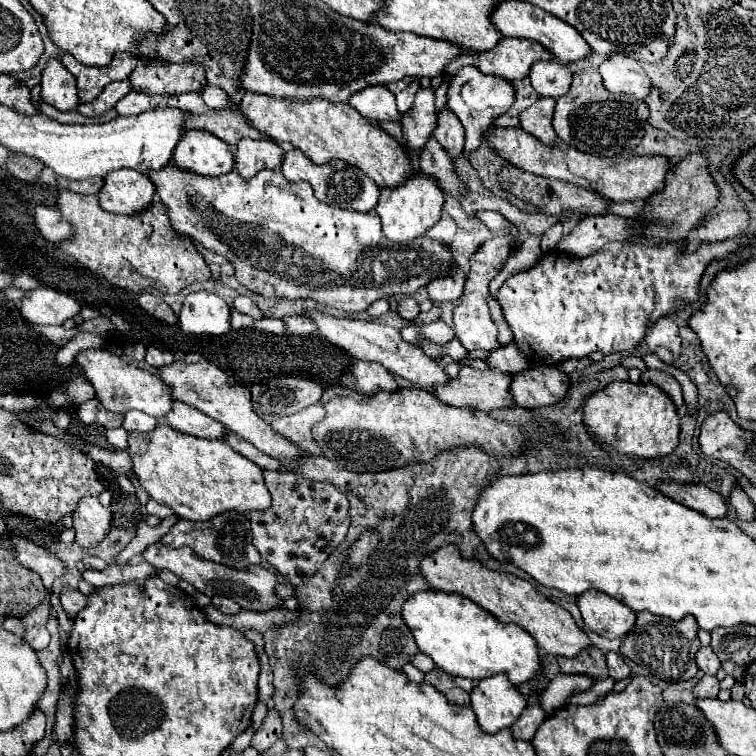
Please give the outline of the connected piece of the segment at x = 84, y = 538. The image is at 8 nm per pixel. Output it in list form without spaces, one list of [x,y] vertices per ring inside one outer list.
[[[83,497],[73,513],[75,541],[81,547],[89,547],[105,537],[111,527],[111,511],[103,507],[97,497]]]

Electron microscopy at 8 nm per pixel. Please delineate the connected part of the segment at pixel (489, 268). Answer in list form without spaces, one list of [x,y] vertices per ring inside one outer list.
[[[493,237],[489,241],[485,241],[475,255],[471,257],[471,269],[465,281],[465,291],[461,301],[457,303],[457,307],[453,309],[453,323],[455,323],[455,337],[459,339],[459,343],[467,349],[467,351],[495,351],[499,349],[497,345],[497,327],[489,317],[489,309],[487,309],[487,295],[489,295],[489,281],[503,269],[507,257],[511,253],[511,237]]]

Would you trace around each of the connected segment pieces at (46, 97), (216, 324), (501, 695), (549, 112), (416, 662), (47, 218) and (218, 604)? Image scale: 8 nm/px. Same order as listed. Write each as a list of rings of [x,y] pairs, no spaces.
[[[49,61],[41,79],[41,99],[59,111],[73,111],[79,107],[75,77],[61,65]]]
[[[197,291],[183,299],[179,325],[191,335],[225,335],[229,331],[231,307],[215,293]]]
[[[505,675],[483,679],[471,691],[471,707],[485,733],[497,733],[511,727],[525,705],[527,699],[507,681]]]
[[[541,97],[537,99],[535,105],[527,107],[527,111],[521,111],[519,113],[519,121],[521,121],[521,127],[535,135],[541,143],[545,145],[553,145],[557,143],[557,137],[555,137],[555,129],[551,125],[551,119],[553,119],[553,99],[549,97]]]
[[[415,653],[415,655],[413,655],[413,659],[411,659],[411,665],[413,665],[413,667],[417,667],[419,671],[423,671],[423,673],[427,673],[427,671],[435,669],[435,663],[433,663],[427,655],[423,655],[423,653]]]
[[[49,207],[35,209],[35,227],[51,243],[63,241],[63,239],[73,235],[71,225],[63,217],[59,217],[57,209],[49,209]]]
[[[215,595],[215,597],[211,599],[211,605],[213,605],[215,609],[219,609],[221,613],[225,613],[225,615],[235,615],[235,613],[241,611],[241,607],[239,607],[233,599],[227,599],[227,597],[221,597],[221,595]]]

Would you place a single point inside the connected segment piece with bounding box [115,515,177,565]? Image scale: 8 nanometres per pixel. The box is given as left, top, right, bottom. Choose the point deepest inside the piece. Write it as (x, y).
(145, 535)

